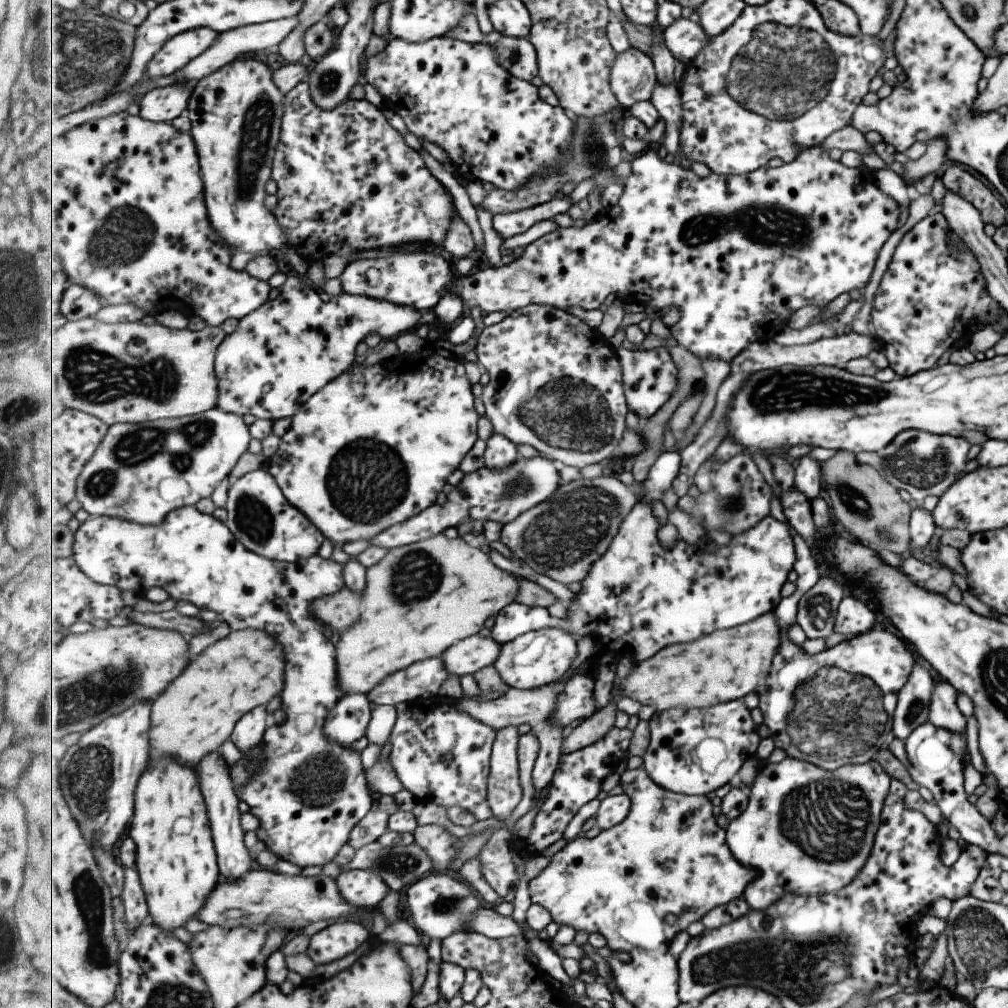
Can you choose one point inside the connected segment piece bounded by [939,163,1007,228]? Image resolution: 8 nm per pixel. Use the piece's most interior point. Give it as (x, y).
(954, 177)

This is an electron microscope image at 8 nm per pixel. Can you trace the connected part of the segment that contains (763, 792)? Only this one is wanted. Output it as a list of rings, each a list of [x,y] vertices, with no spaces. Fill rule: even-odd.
[[[789,755],[780,763],[761,764],[754,783],[747,788],[750,806],[727,828],[734,856],[753,873],[754,870],[758,872],[756,880],[753,878],[744,894],[750,906],[756,910],[768,910],[790,892],[820,896],[837,893],[850,885],[872,852],[890,782],[891,776],[884,772],[876,759],[861,765],[844,765],[833,771]]]

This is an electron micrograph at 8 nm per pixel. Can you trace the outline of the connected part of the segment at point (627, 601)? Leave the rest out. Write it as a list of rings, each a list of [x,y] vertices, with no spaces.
[[[675,450],[666,451],[654,464],[648,482],[641,484],[646,492],[643,500],[637,503],[622,525],[609,552],[594,564],[593,572],[582,582],[582,590],[576,593],[574,602],[567,604],[566,618],[552,616],[548,607],[526,606],[516,601],[506,607],[506,614],[498,616],[498,624],[492,634],[494,638],[498,638],[498,644],[504,646],[529,632],[560,628],[572,632],[578,640],[586,636],[596,636],[603,644],[601,654],[607,651],[616,655],[617,661],[629,653],[641,661],[651,659],[669,646],[694,642],[720,628],[734,628],[765,614],[774,613],[782,604],[782,588],[788,583],[788,576],[797,565],[797,542],[794,540],[793,526],[770,515],[752,530],[733,536],[730,544],[718,545],[715,552],[704,551],[704,547],[711,542],[707,534],[696,544],[687,544],[680,538],[673,547],[662,546],[658,540],[658,532],[662,526],[654,512],[654,500],[661,500],[661,496],[675,486],[682,463],[682,453]]]

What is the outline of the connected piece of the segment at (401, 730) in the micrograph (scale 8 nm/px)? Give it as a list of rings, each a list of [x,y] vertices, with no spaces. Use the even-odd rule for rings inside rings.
[[[437,698],[433,701],[420,699],[412,702],[402,702],[398,705],[399,719],[392,733],[392,750],[390,758],[394,768],[401,775],[406,789],[414,794],[417,802],[440,804],[440,806],[460,806],[471,812],[477,820],[488,820],[495,816],[493,807],[488,802],[490,776],[493,773],[493,752],[499,733],[486,722],[480,722],[466,710],[458,710],[461,702],[458,699]]]

